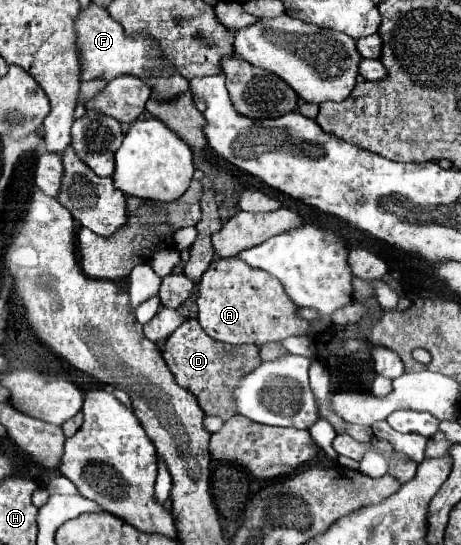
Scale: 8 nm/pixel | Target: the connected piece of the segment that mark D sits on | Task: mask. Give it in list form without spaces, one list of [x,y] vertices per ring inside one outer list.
[[[194,318],[186,320],[182,326],[178,326],[178,330],[168,338],[168,344],[166,344],[162,356],[168,364],[168,368],[172,370],[176,382],[198,398],[198,404],[204,410],[204,414],[210,414],[210,416],[214,414],[214,416],[220,416],[222,420],[228,420],[238,414],[238,410],[234,410],[234,398],[232,398],[238,378],[242,378],[242,374],[248,374],[250,370],[258,368],[258,364],[262,362],[260,354],[258,354],[258,346],[222,344],[222,342],[210,338],[200,328],[198,320],[194,320]]]

